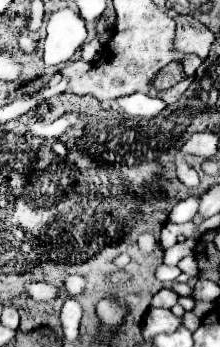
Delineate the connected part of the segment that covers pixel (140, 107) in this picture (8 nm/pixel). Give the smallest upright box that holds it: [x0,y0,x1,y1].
[114,94,166,118]

